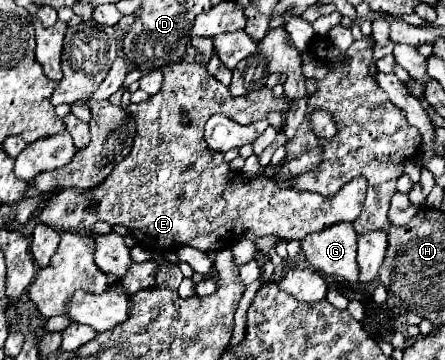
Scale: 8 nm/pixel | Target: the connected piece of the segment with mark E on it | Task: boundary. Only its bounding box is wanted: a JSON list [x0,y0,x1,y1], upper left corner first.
[38,61,366,253]

